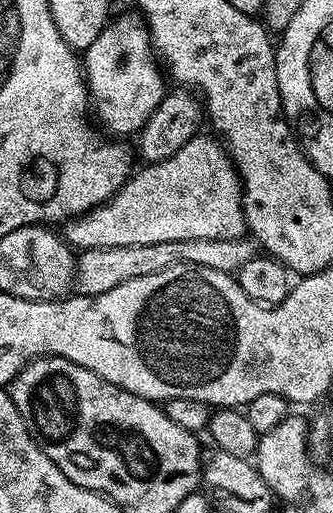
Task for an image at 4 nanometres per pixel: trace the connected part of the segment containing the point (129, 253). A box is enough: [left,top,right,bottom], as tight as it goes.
[74,238,257,295]

